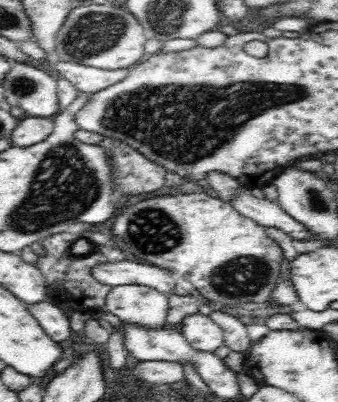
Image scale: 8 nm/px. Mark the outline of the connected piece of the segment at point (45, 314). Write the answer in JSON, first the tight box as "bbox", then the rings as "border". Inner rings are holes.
{"bbox":[27,299,72,343],"border":[[[49,299],[36,304],[27,304],[27,308],[52,340],[59,343],[70,338],[72,332],[70,319],[64,310],[54,306]]]}

